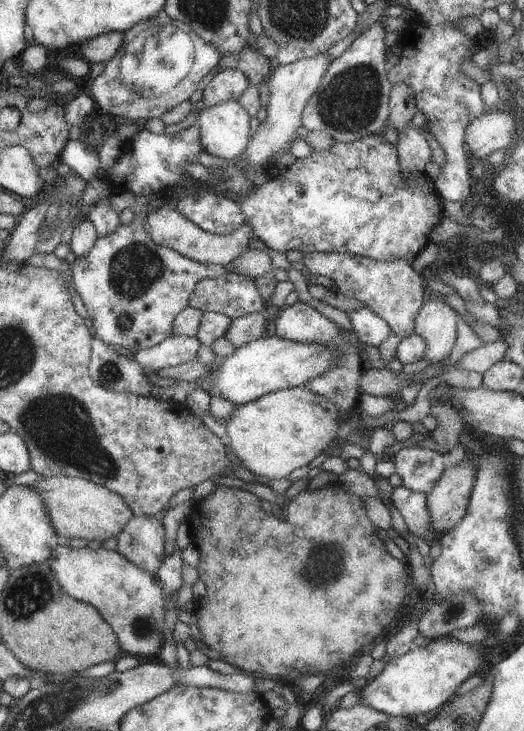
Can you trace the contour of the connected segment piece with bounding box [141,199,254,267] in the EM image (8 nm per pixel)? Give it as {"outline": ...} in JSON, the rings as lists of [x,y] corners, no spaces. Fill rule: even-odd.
{"outline":[[[176,199],[170,200],[163,208],[146,216],[142,222],[141,228],[155,244],[170,248],[195,262],[206,265],[220,265],[222,267],[226,267],[242,254],[242,252],[247,250],[250,240],[254,237],[252,228],[249,225],[243,223],[239,228],[225,235],[208,233],[198,229],[192,222],[184,219],[182,214],[174,211],[173,209],[176,203]]]}

